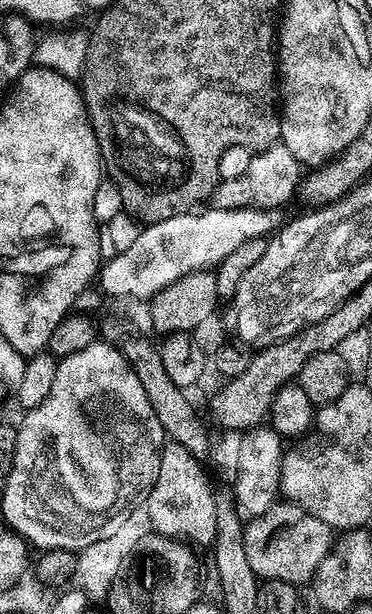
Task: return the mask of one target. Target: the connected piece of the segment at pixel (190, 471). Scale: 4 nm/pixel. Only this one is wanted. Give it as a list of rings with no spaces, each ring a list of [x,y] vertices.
[[[167,441],[160,454],[158,476],[144,498],[150,526],[164,536],[195,547],[209,547],[217,534],[217,495],[214,496],[206,469],[179,443]]]

